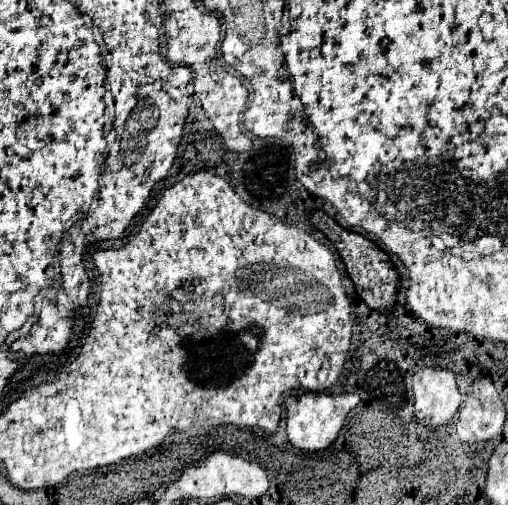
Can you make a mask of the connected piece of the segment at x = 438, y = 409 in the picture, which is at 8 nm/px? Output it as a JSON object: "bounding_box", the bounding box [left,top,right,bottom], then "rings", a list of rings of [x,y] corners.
{"bounding_box":[413,367,461,431],"rings":[[[423,367],[413,375],[413,395],[415,417],[431,431],[447,425],[461,405],[453,373],[439,367]]]}

